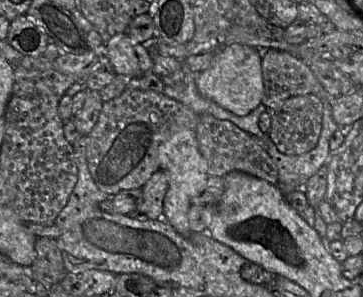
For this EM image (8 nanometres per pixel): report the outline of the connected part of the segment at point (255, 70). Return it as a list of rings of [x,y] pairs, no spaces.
[[[239,44],[222,47],[215,52],[210,66],[197,74],[196,87],[201,96],[237,116],[251,114],[262,103],[264,93],[262,51]]]

